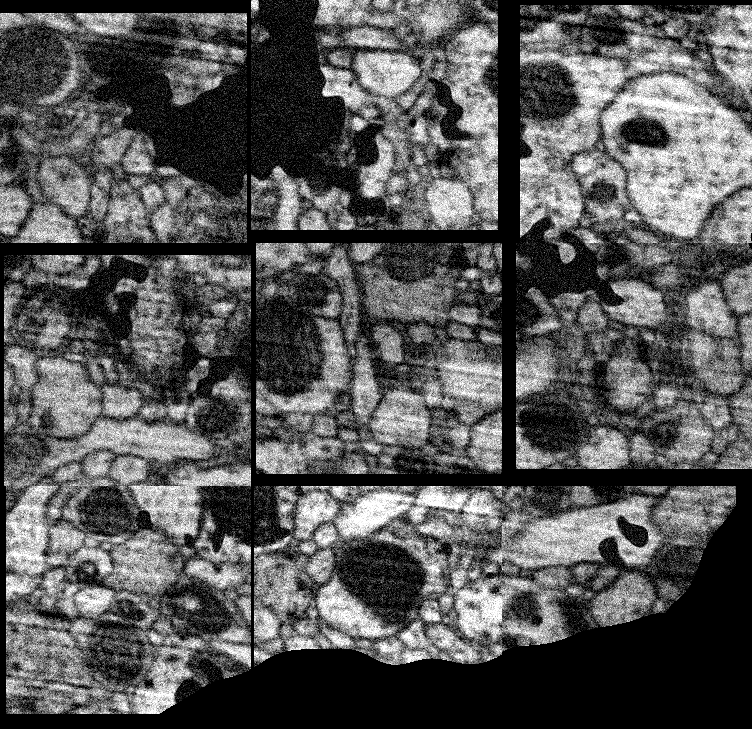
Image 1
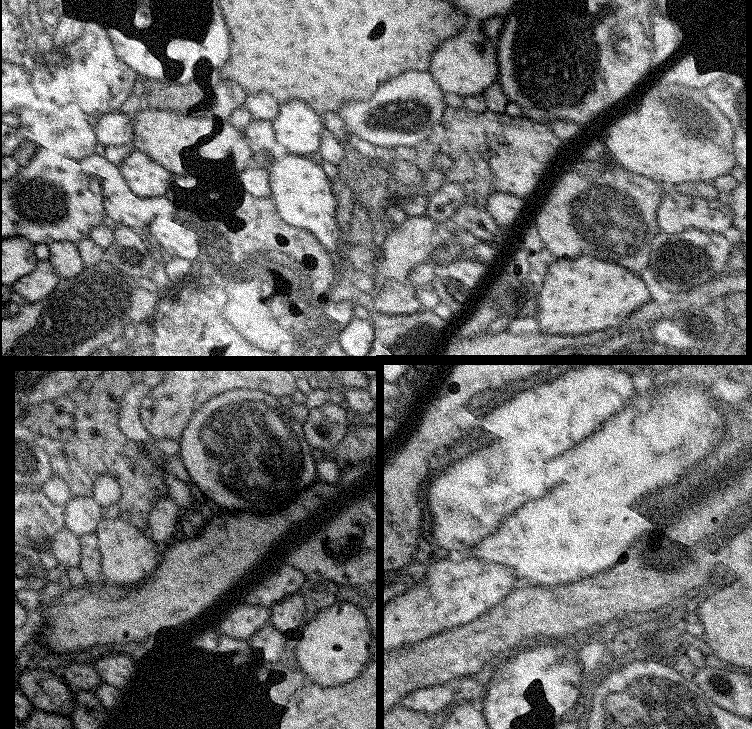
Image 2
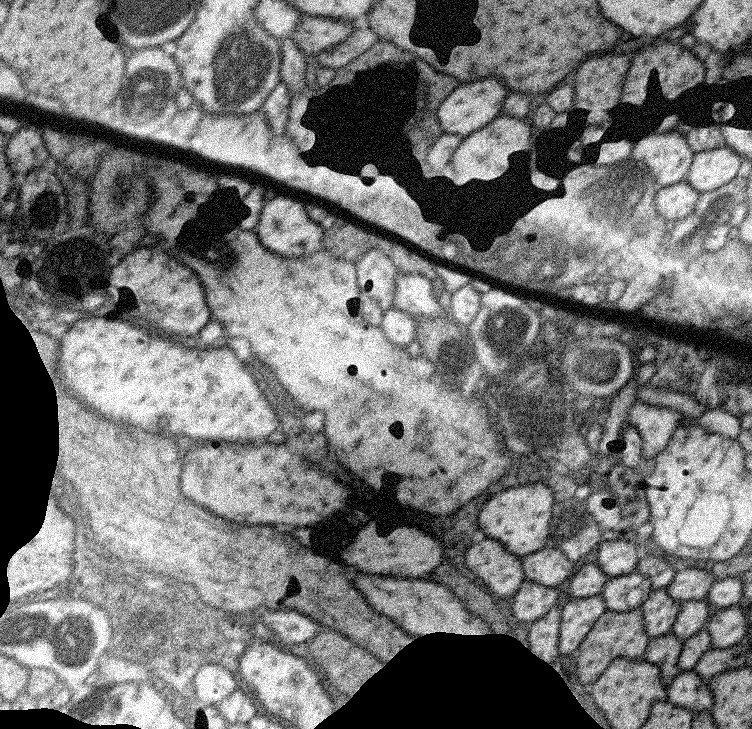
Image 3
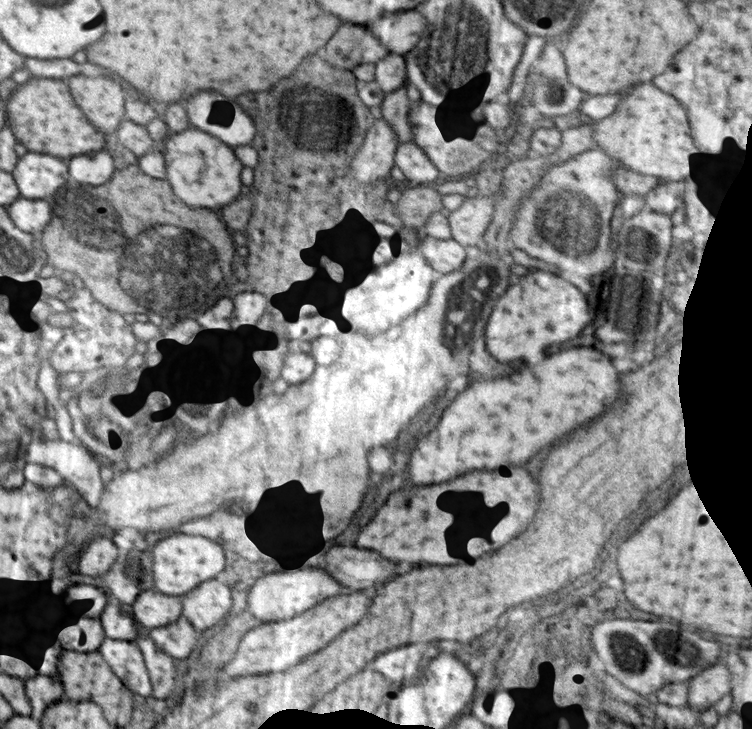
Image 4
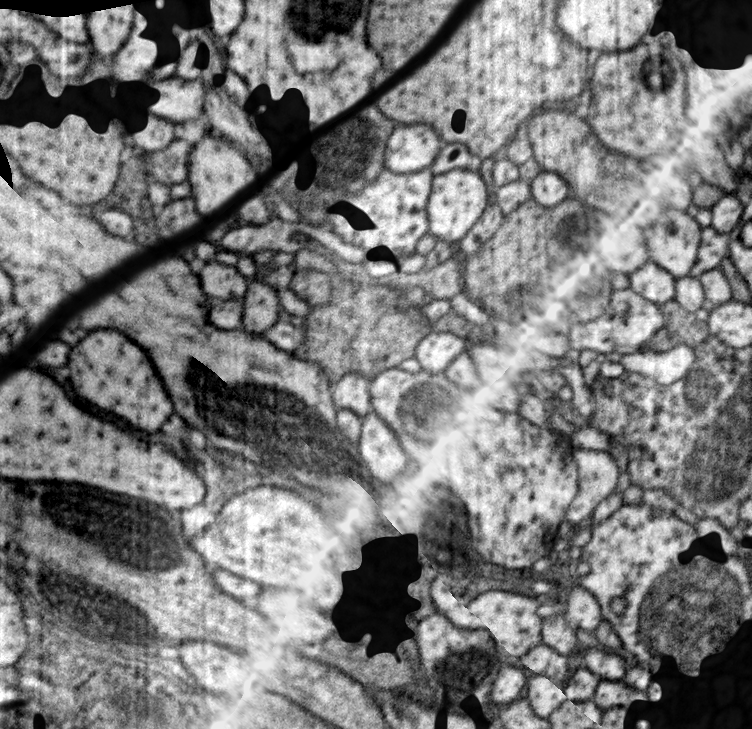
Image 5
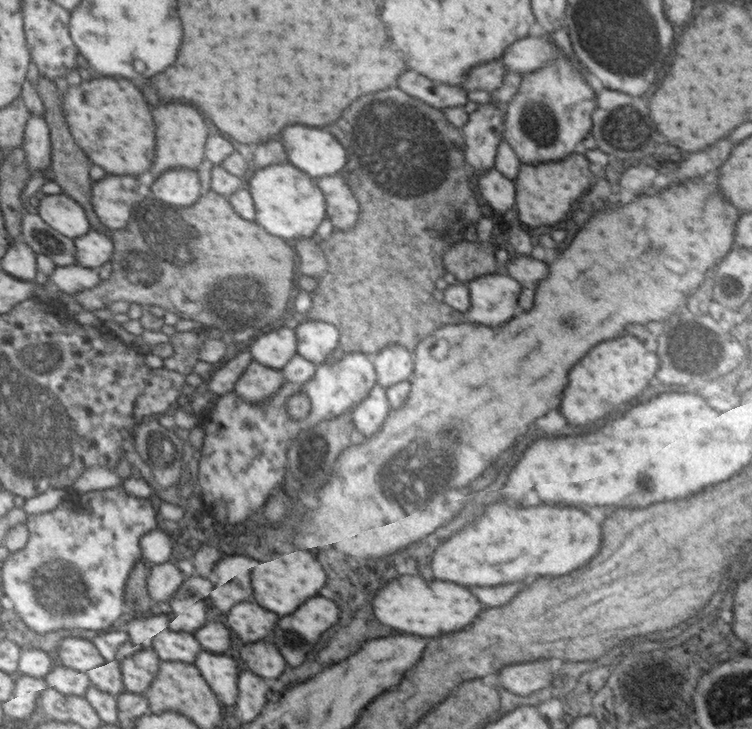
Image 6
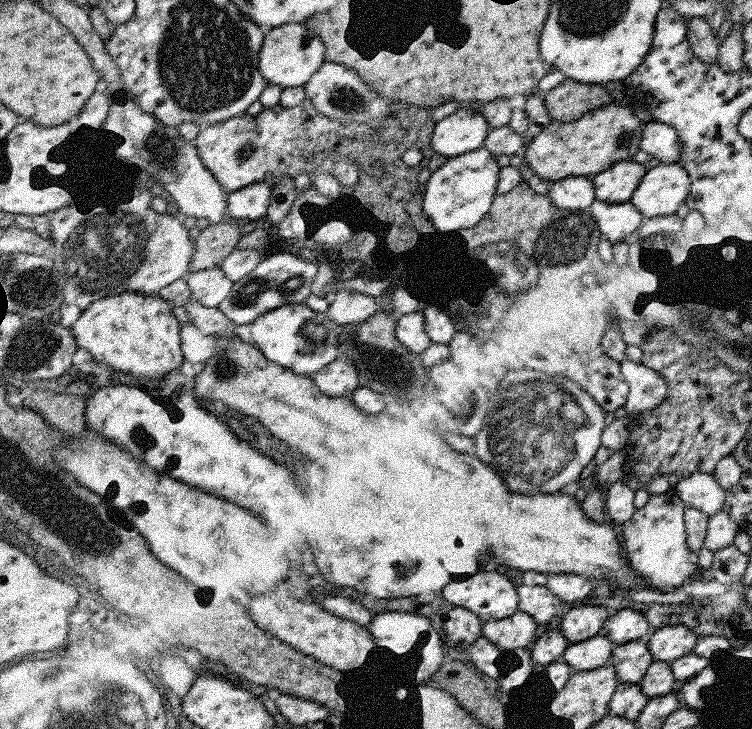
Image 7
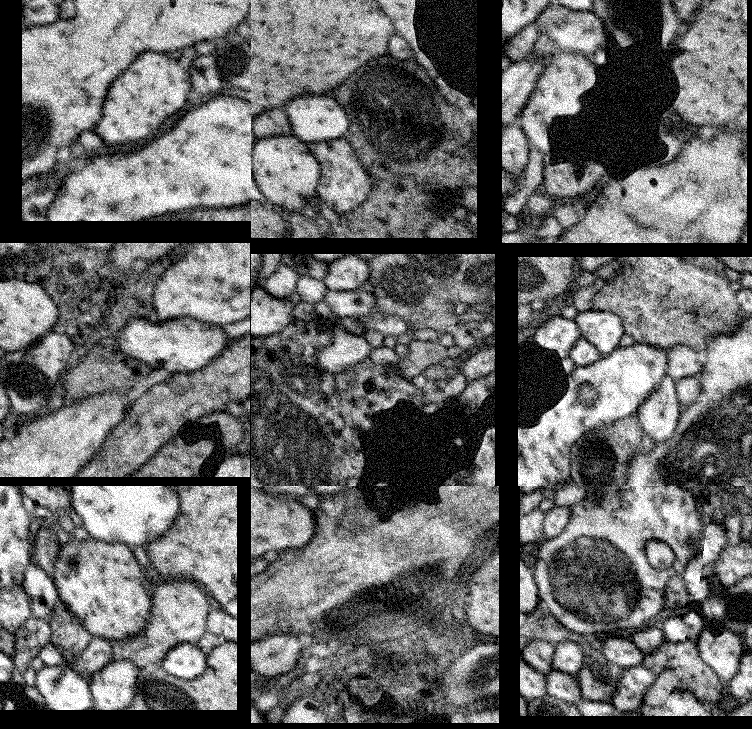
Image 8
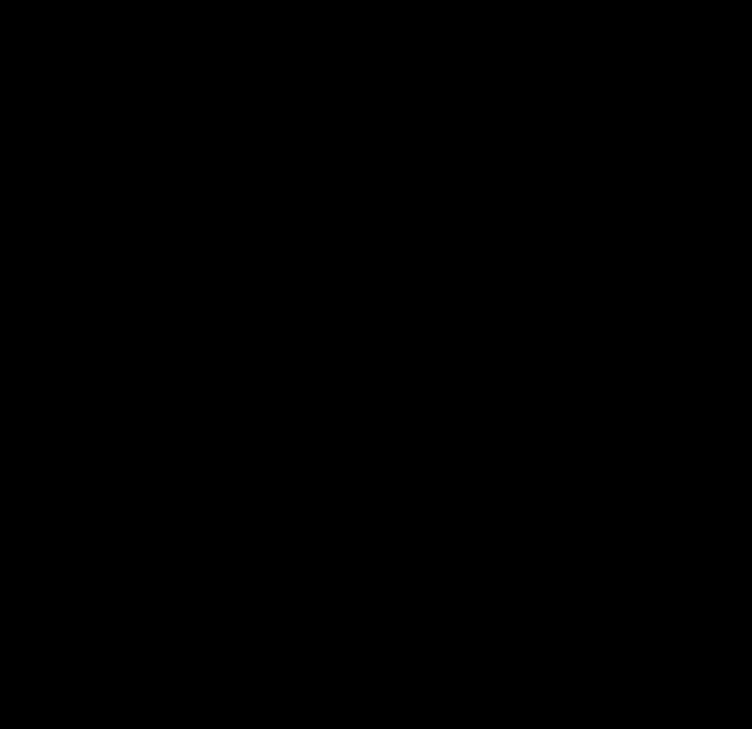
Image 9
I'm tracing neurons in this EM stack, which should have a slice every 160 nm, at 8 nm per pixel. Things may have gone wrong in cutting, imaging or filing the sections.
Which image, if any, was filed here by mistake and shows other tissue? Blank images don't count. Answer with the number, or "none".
1

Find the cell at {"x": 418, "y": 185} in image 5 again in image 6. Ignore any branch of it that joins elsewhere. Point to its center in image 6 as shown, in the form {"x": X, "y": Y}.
{"x": 343, "y": 207}

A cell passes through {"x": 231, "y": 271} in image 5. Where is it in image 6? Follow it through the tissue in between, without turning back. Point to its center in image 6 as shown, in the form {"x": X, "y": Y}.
{"x": 495, "y": 299}

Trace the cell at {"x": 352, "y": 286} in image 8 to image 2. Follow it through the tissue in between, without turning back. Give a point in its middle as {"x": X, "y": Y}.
{"x": 179, "y": 235}

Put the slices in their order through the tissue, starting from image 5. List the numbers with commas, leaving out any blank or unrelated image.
5, 8, 6, 3, 4, 7, 2

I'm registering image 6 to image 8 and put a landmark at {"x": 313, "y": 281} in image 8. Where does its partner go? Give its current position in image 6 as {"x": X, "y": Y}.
{"x": 54, "y": 261}

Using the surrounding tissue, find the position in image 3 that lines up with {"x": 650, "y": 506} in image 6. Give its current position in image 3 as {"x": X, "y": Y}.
{"x": 152, "y": 443}

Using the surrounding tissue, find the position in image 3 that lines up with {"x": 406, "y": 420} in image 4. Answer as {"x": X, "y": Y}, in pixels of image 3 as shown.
{"x": 295, "y": 382}

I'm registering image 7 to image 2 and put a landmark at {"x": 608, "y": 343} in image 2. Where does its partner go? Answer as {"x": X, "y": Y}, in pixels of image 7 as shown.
{"x": 111, "y": 373}

